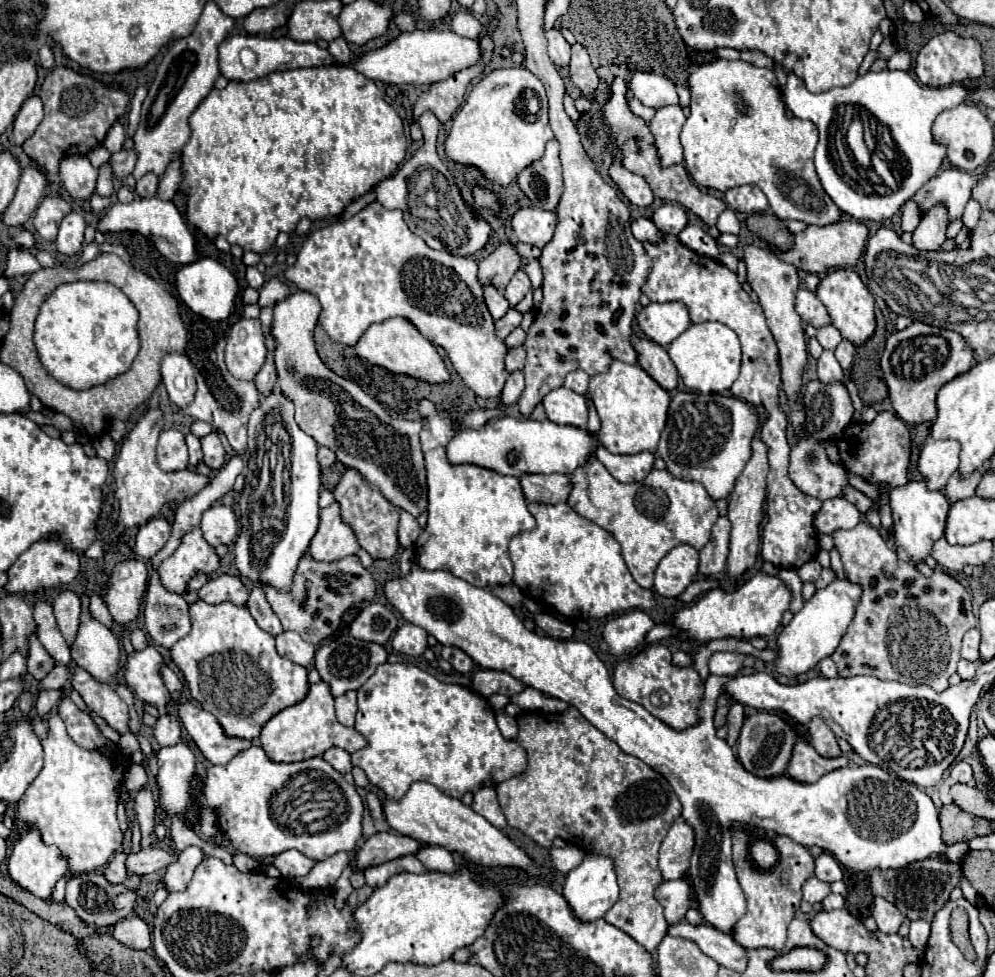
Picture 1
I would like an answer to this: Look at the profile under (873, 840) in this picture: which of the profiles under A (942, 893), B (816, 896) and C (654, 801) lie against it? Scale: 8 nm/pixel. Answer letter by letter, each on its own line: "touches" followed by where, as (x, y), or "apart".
A: touches (915, 862)
B: apart
C: touches (632, 755)

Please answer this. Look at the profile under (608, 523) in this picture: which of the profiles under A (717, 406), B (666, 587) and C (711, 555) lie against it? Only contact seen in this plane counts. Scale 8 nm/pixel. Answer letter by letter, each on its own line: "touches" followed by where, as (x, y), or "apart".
A: touches (691, 480)
B: touches (666, 554)
C: touches (710, 534)

